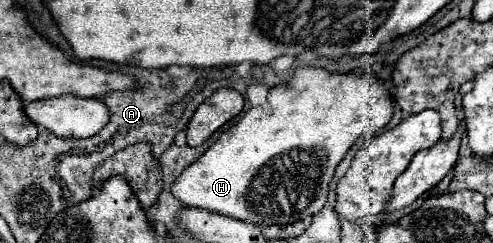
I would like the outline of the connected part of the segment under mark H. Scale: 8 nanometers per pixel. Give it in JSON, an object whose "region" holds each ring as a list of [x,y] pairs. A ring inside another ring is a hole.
{"region":[[[298,67],[294,71],[294,87],[286,83],[272,87],[264,105],[252,107],[238,123],[226,129],[196,163],[182,171],[172,185],[172,195],[190,207],[254,225],[296,223],[324,207],[334,171],[354,141],[366,133],[378,133],[390,123],[392,115],[392,91],[376,75],[330,73],[318,67]]]}

